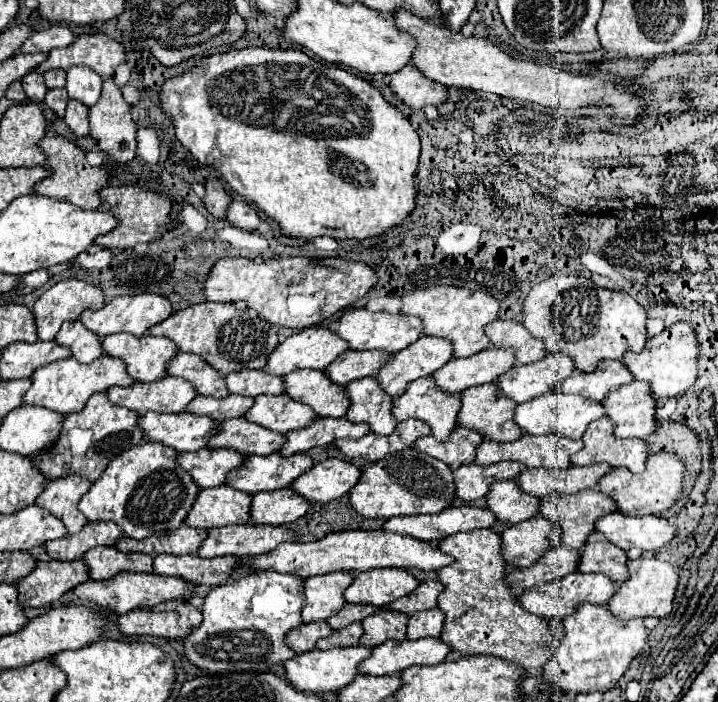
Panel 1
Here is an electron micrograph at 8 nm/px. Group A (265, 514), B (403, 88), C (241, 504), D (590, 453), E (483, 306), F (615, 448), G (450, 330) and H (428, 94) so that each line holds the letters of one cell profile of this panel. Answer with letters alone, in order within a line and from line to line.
A
B H
C
D F
E G

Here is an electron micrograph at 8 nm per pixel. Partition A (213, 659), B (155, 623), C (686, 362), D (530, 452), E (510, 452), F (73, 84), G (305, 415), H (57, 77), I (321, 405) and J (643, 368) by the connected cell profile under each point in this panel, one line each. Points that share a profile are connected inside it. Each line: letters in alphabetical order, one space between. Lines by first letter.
A
B
C J
D E
F
G
H
I

